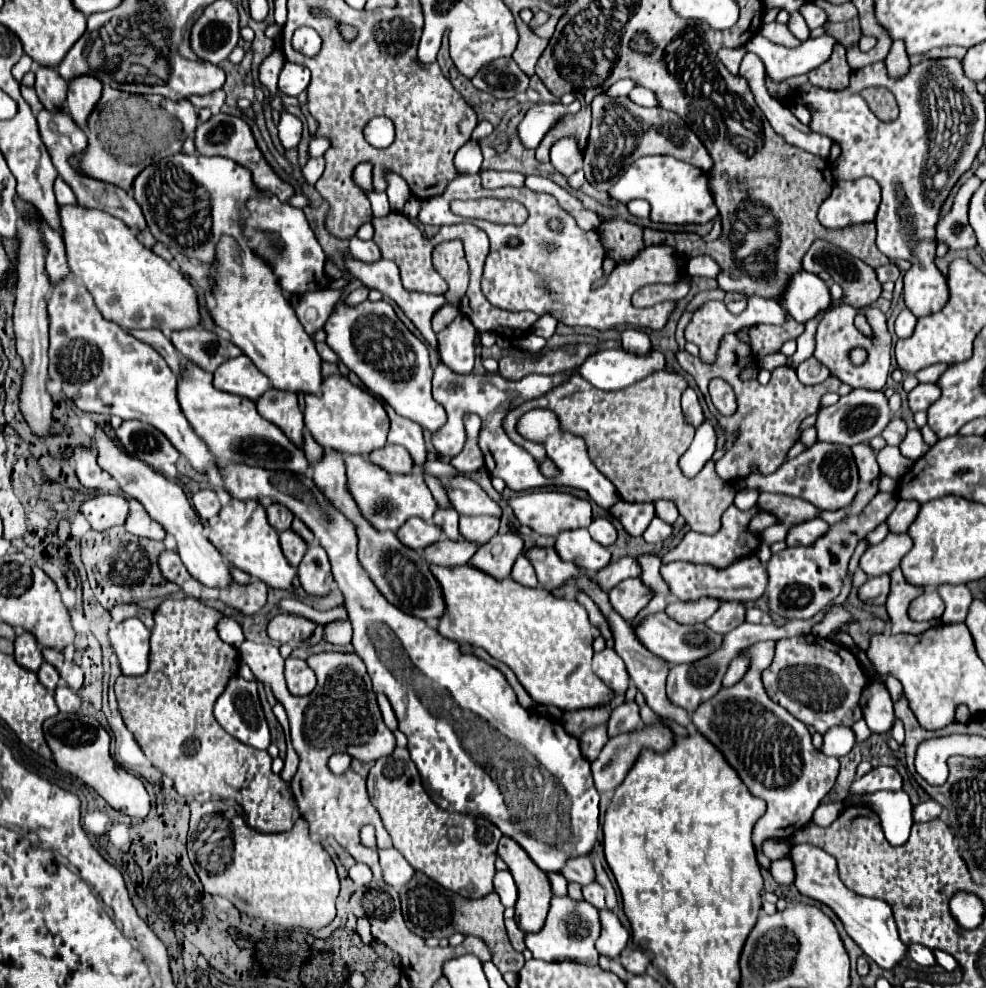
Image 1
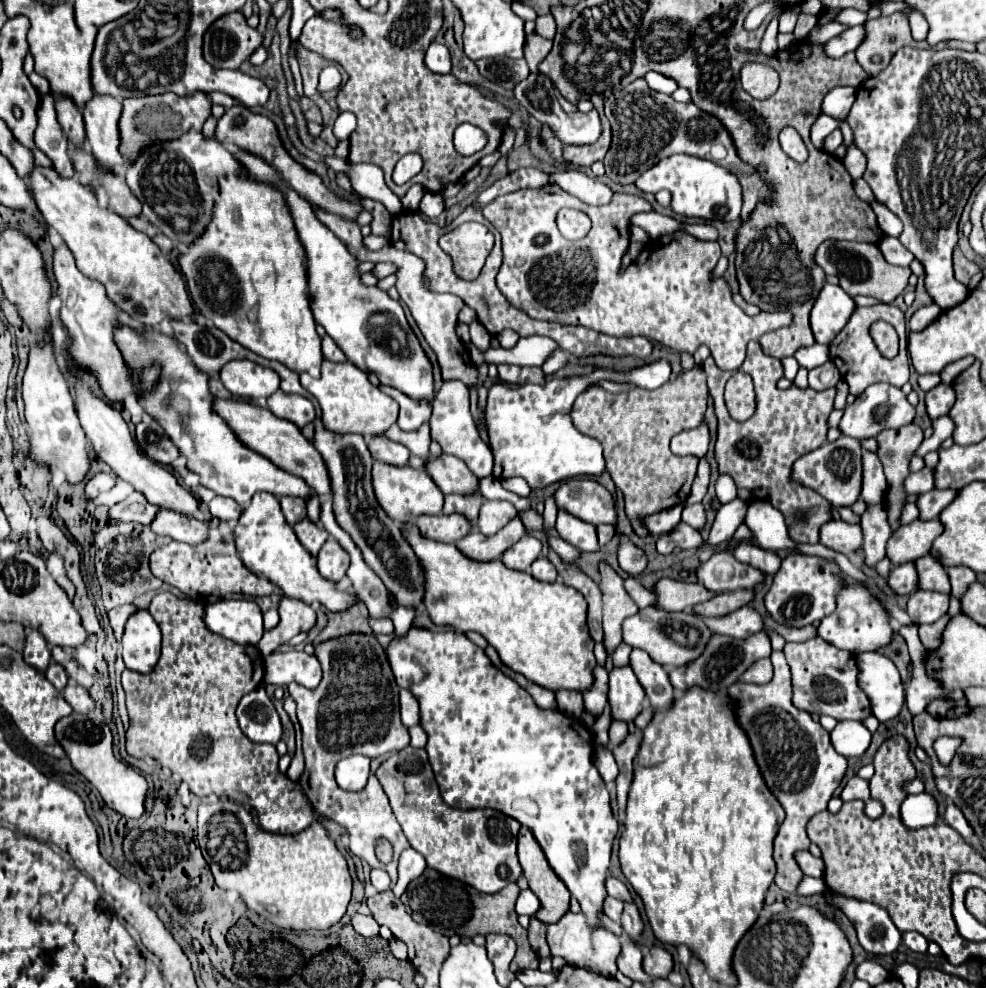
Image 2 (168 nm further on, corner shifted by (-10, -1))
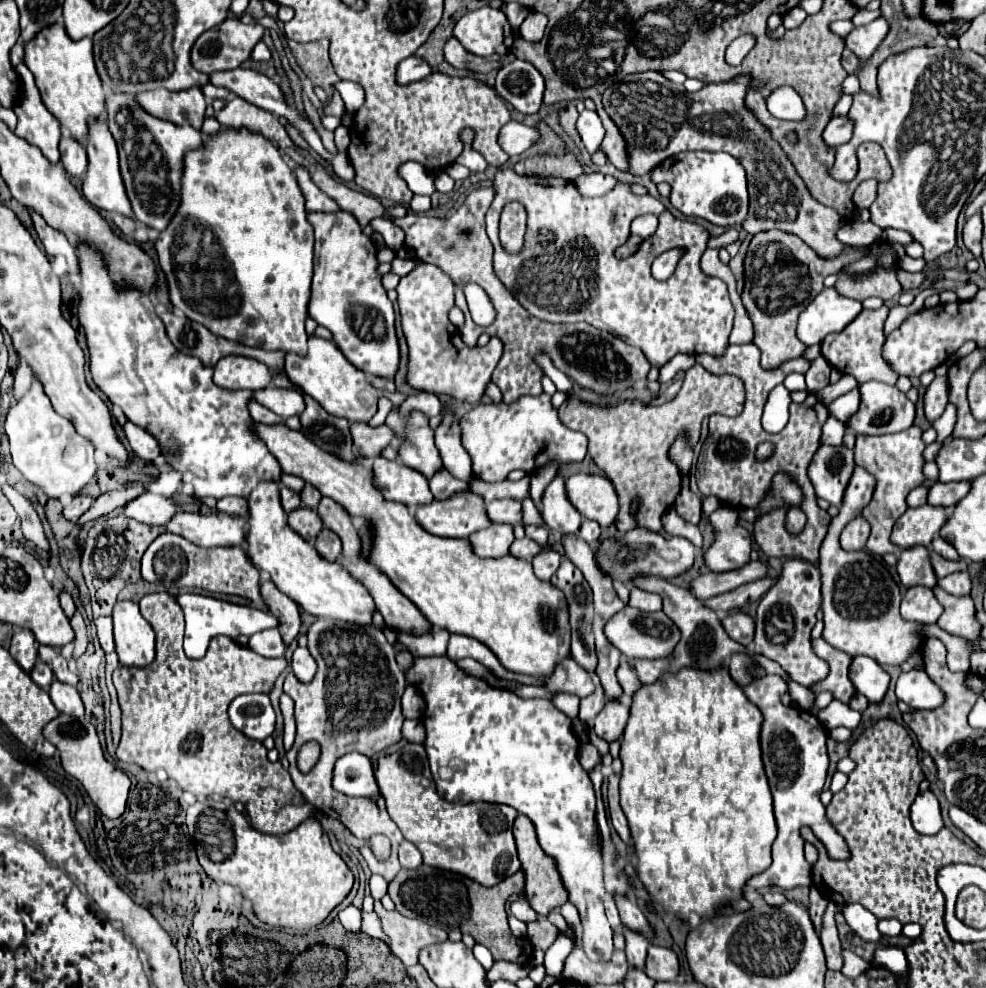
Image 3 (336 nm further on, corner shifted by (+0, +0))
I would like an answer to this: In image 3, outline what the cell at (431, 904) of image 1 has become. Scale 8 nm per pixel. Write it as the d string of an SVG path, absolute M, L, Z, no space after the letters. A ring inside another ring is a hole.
M420 865L418 869L402 869L388 885L388 895L396 903L396 911L404 917L416 917L430 925L442 929L458 927L462 933L468 933L476 939L476 943L490 949L496 961L512 961L512 963L528 963L532 957L532 943L528 939L516 939L510 933L508 917L506 917L506 901L512 895L524 895L524 871L510 875L502 883L494 887L482 887L480 883L440 871L428 865Z

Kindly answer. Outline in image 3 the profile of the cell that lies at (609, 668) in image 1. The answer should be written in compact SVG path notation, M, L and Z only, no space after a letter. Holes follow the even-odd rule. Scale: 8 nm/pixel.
M608 701L604 705L604 709L594 719L596 735L600 739L608 741L608 743L618 741L620 735L624 733L624 727L626 727L626 721L628 721L628 713L630 713L628 705L618 703L618 701Z

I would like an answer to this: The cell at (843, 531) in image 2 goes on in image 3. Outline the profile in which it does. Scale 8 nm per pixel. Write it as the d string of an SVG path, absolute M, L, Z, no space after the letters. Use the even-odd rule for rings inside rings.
M856 517L846 525L840 535L840 545L846 551L858 551L866 547L866 539L870 537L870 523L864 517Z

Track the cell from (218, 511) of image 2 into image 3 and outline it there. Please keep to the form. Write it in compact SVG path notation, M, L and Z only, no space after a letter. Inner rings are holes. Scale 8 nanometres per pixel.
M224 497L218 501L216 509L222 513L228 513L228 515L240 515L240 517L248 515L246 497Z

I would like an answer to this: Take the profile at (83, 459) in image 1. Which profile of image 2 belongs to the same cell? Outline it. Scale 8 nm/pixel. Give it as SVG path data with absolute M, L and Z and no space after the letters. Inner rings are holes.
M98 472L98 474L94 474L92 480L86 484L86 496L94 500L98 494L108 492L114 484L116 484L116 476L106 474L106 472Z

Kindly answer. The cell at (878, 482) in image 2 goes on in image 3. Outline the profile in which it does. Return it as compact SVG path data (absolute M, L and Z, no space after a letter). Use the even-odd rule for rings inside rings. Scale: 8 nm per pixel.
M856 467L854 475L848 483L848 489L844 493L840 513L832 519L828 535L822 543L822 549L820 549L822 611L824 611L824 633L822 633L822 637L832 647L836 647L836 649L840 649L852 657L868 655L868 657L876 659L876 663L880 663L880 665L900 667L904 661L908 661L916 653L922 653L922 649L924 649L926 637L922 637L922 633L920 633L920 623L910 623L910 621L902 619L902 615L900 615L900 601L902 601L900 585L894 581L894 577L890 575L890 571L886 569L886 565L882 561L876 563L876 559L866 551L842 551L842 547L838 543L838 535L842 533L842 527L846 527L846 523L850 523L852 519L856 519L862 513L862 509L870 503L872 493L874 493L874 477L866 469Z

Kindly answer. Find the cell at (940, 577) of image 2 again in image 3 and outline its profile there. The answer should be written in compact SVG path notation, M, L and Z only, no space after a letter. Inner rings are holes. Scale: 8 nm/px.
M932 553L932 565L934 565L934 571L936 571L938 579L942 579L944 575L954 573L954 571L966 571L968 561L964 561L964 559L960 559L960 561L950 561L950 559L944 559L944 557L938 555L938 553Z

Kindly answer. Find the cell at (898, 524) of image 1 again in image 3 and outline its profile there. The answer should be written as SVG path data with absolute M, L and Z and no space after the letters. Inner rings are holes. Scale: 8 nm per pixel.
M934 483L928 493L928 503L952 509L968 491L970 483Z

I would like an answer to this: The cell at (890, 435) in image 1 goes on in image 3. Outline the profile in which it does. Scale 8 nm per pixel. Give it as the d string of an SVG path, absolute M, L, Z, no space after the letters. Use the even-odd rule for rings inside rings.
M912 425L906 431L894 433L894 435L856 435L856 447L854 447L854 459L856 465L864 467L870 475L876 479L874 497L864 507L862 515L872 525L870 539L866 543L866 549L872 555L886 555L886 553L900 553L902 549L890 541L890 533L894 523L902 517L902 513L908 509L906 497L908 493L922 485L926 481L922 467L924 467L924 441L922 441L922 429Z

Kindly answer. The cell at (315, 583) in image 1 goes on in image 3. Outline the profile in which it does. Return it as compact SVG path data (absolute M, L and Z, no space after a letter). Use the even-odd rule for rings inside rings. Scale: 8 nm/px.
M322 529L320 535L318 535L318 539L316 539L316 549L328 561L336 561L338 555L340 555L340 551L342 551L342 541L338 539L338 535L334 535L334 531Z

